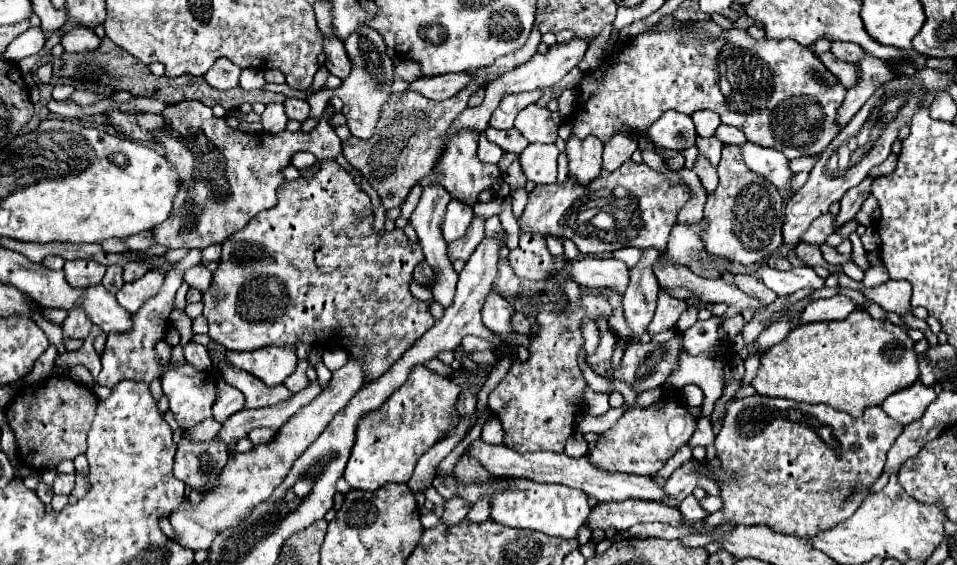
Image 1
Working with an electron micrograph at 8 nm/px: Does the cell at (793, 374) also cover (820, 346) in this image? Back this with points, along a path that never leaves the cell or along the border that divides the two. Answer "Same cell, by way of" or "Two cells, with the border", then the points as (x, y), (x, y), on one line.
Same cell, by way of (809, 362)

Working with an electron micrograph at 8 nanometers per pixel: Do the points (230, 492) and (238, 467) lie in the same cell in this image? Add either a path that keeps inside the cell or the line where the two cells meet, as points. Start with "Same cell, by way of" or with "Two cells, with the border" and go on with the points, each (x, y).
Same cell, by way of (233, 472)

